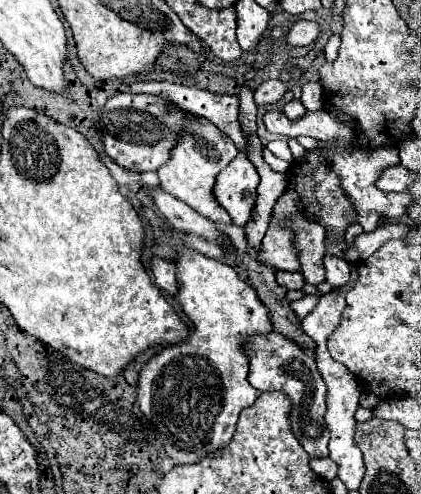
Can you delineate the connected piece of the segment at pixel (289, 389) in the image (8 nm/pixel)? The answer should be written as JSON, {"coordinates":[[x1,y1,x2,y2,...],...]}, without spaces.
{"coordinates":[[271,332,267,336,255,336,247,346,249,358,251,358,251,372,249,382,257,390,283,390,291,402,291,428,301,442,301,446,311,454,313,458,329,456,327,442,329,442,329,430,325,426,325,398,327,398,327,386,321,378,317,366,315,366,315,354,301,350,295,342,289,338]]}

